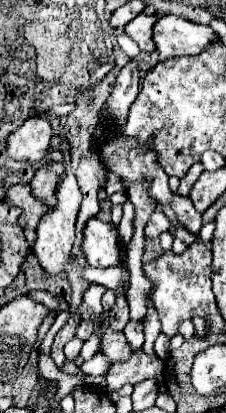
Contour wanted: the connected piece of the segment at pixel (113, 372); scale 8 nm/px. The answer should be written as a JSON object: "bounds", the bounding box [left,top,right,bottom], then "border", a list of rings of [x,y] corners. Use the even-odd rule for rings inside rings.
{"bounds":[106,348,164,390],"border":[[[142,348],[134,350],[132,356],[124,362],[110,366],[106,374],[106,390],[120,390],[124,384],[138,384],[146,378],[158,378],[164,374],[164,362],[156,356],[146,354]]]}

